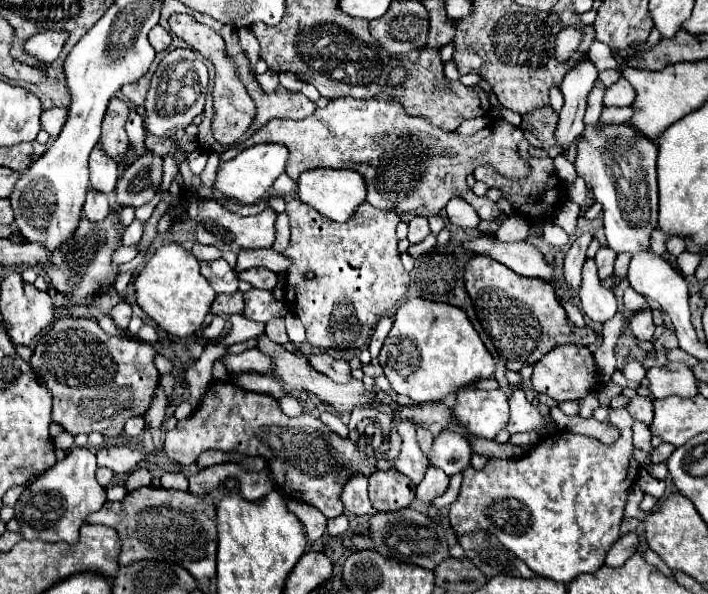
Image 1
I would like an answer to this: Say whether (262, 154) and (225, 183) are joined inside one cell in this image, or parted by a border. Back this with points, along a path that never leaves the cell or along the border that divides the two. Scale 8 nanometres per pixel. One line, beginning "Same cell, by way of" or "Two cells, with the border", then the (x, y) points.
Same cell, by way of (245, 172)

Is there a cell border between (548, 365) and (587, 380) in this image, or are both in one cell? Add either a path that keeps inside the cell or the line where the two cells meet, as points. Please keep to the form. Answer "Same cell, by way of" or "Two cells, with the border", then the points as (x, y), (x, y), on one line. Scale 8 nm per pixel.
Same cell, by way of (567, 373)

